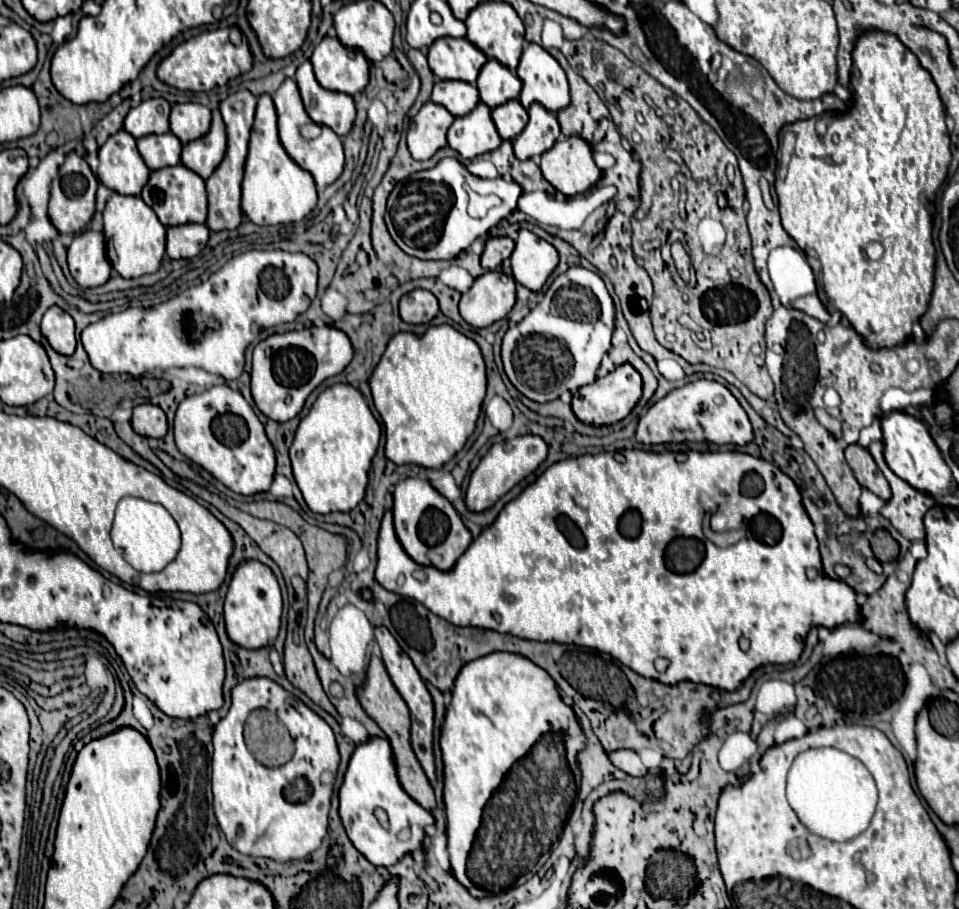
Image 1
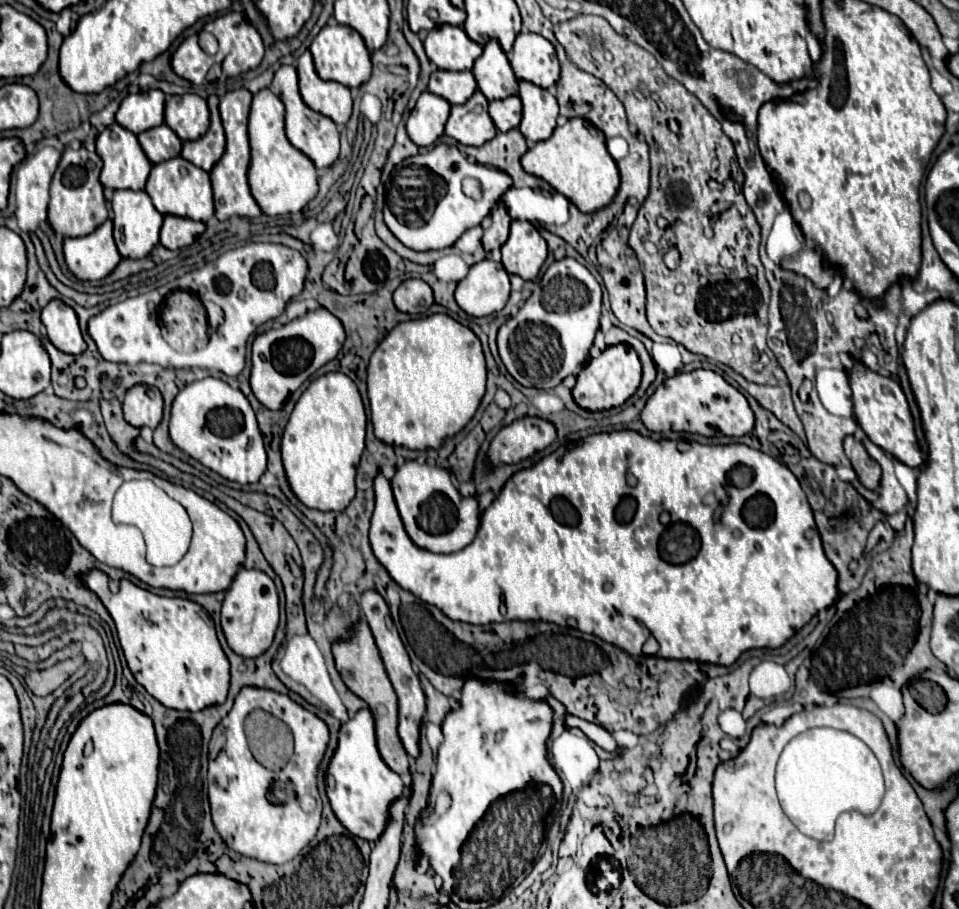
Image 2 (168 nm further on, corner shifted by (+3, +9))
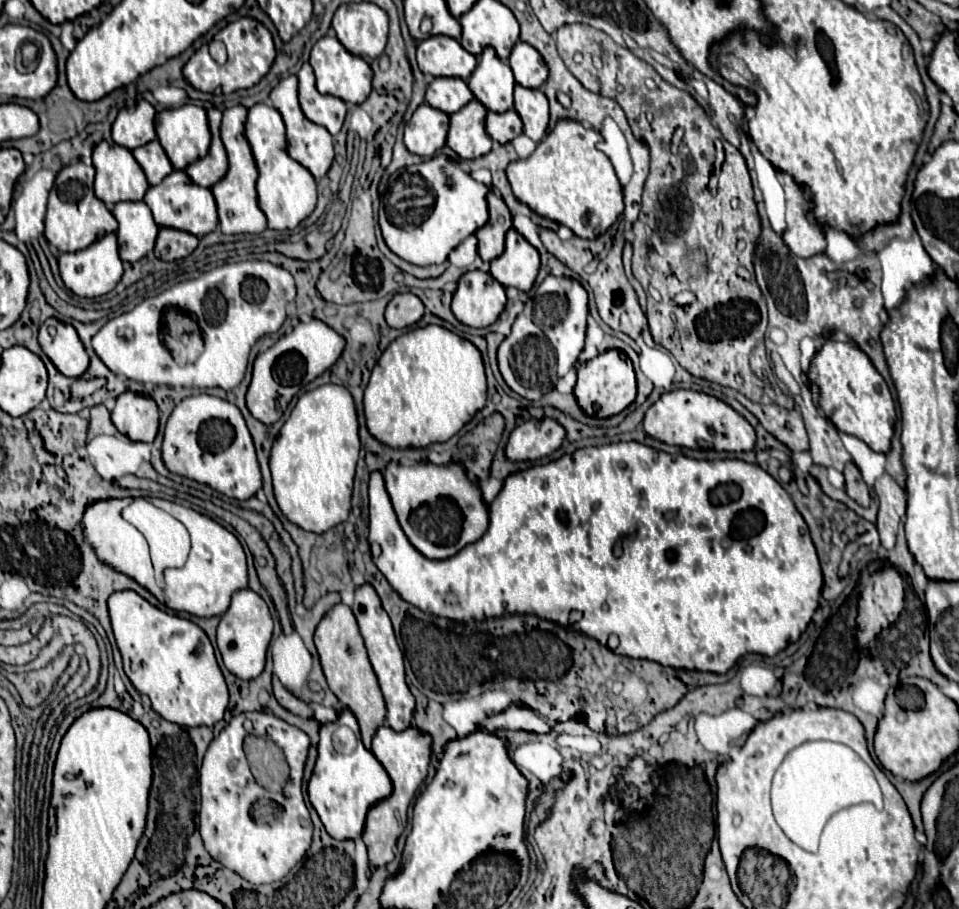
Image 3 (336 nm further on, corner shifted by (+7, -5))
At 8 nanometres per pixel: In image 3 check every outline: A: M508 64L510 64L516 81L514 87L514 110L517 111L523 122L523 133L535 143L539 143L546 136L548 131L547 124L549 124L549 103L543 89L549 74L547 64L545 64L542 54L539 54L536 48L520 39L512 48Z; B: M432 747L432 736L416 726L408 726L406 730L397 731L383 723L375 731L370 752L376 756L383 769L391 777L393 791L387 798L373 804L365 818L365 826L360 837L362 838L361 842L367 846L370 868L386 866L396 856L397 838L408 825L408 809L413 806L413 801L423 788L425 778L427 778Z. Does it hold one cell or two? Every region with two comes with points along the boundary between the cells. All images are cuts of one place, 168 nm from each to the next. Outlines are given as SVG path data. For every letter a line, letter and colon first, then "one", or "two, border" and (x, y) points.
A: two, border (515, 83), (532, 88), (542, 87)
B: one

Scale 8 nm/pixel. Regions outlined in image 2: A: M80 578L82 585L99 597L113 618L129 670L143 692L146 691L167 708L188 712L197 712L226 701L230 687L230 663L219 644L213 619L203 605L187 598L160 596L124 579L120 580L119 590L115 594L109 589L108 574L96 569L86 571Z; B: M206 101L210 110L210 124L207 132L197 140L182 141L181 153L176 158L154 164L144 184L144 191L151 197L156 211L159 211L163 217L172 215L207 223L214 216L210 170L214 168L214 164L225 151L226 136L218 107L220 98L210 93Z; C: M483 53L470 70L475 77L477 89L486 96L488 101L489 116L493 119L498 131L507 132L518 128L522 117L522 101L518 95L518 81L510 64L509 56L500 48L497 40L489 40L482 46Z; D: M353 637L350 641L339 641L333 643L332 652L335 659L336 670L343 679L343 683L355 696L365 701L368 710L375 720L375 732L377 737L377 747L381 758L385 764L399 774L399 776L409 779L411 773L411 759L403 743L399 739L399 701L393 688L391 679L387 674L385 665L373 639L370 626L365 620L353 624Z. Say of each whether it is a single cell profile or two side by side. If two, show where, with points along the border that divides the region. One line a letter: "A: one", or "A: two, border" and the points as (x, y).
A: one
B: two, border (179, 155), (194, 165), (209, 173)
C: two, border (517, 95), (508, 95), (488, 101)
D: one

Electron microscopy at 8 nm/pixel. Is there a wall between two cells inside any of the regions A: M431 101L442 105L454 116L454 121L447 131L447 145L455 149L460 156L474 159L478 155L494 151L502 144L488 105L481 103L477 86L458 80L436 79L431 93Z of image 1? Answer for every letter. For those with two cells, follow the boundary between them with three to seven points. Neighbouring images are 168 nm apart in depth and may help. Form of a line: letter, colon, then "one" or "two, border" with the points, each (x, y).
A: two, border (480, 102), (465, 114), (454, 118)

